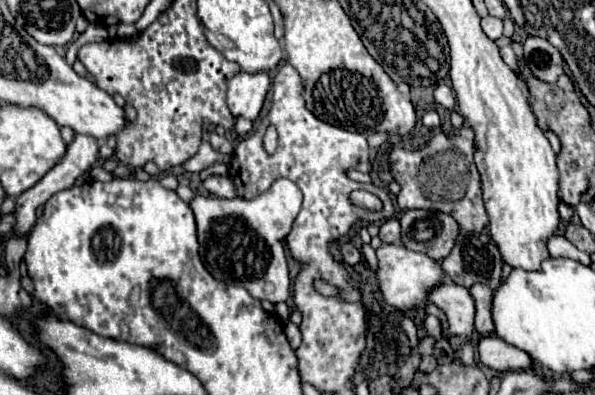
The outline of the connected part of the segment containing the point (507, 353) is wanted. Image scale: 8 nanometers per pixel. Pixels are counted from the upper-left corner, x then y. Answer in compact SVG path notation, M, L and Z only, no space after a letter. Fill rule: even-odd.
M493 335L479 339L479 359L493 371L517 371L531 367L531 357L525 351Z

